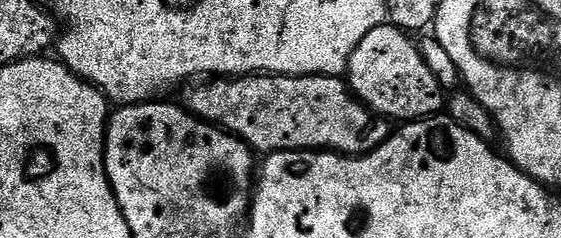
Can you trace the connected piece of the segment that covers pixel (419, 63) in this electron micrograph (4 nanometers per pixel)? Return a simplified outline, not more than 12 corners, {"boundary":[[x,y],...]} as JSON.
{"boundary":[[385,23],[345,74],[371,112],[395,123],[434,117],[444,89],[418,44]]}

